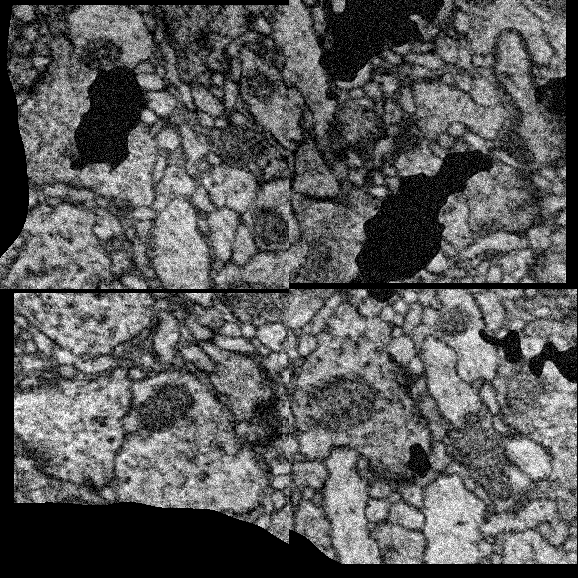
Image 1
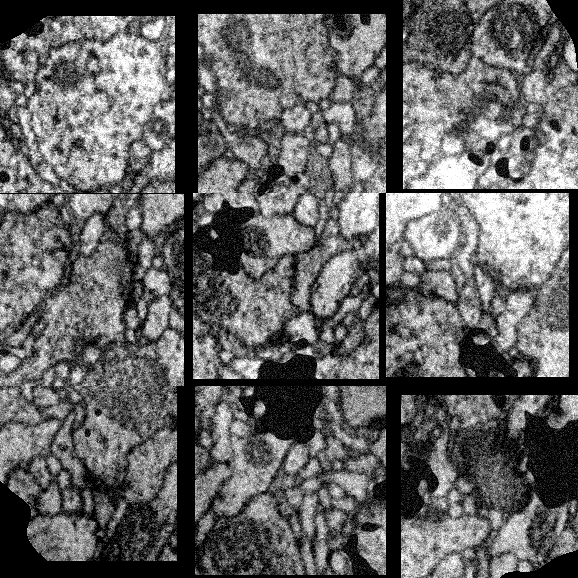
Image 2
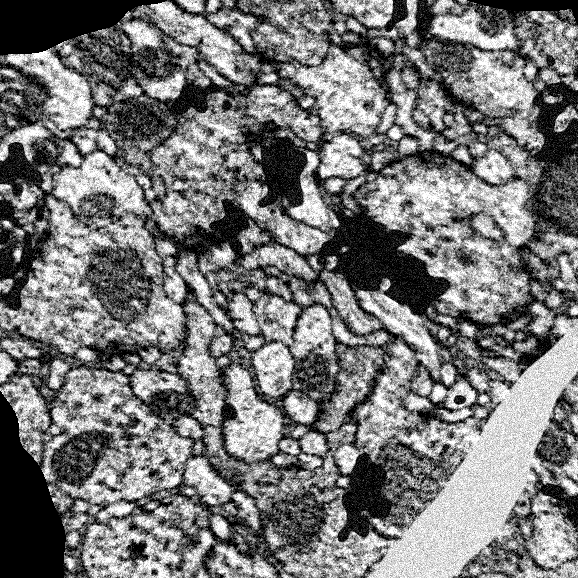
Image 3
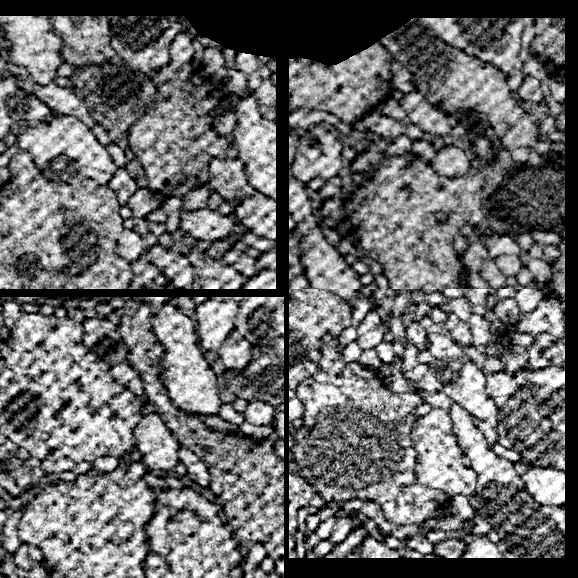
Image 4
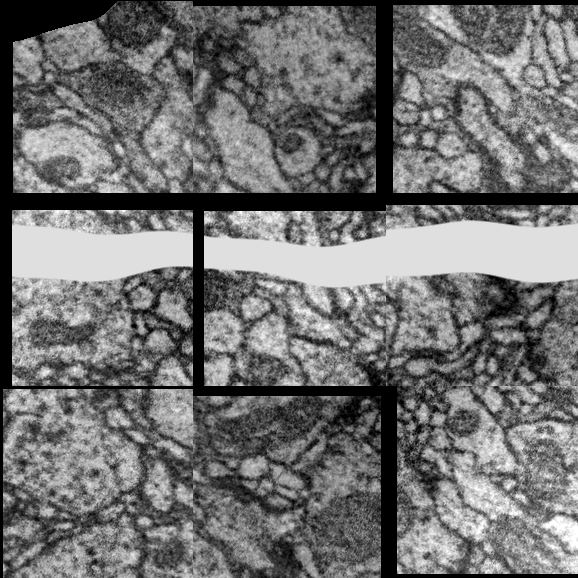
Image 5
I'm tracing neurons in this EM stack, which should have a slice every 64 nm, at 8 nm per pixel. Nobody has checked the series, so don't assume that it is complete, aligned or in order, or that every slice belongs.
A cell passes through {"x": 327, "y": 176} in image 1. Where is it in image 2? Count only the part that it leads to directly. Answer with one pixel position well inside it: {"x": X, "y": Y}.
{"x": 309, "y": 264}

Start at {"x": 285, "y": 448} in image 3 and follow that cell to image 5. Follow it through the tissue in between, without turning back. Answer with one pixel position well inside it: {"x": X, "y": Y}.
{"x": 214, "y": 469}

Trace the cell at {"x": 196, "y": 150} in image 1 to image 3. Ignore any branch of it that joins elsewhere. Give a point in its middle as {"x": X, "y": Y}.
{"x": 242, "y": 311}

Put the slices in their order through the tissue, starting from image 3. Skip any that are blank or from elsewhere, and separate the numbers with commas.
3, 4, 2, 5, 1

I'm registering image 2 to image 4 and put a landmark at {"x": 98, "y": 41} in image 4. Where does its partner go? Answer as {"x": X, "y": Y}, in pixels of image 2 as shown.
{"x": 485, "y": 0}

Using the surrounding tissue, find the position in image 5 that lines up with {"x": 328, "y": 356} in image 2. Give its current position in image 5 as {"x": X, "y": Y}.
{"x": 389, "y": 338}

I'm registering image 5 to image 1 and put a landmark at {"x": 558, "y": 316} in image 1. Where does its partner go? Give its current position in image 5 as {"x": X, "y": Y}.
{"x": 564, "y": 394}

